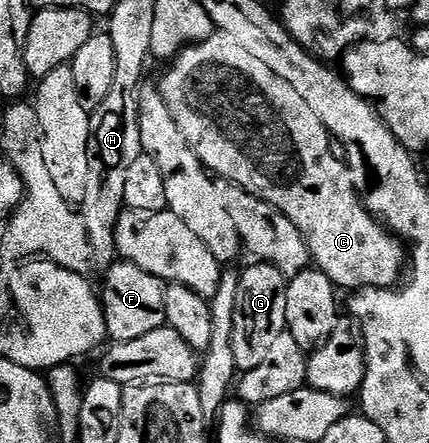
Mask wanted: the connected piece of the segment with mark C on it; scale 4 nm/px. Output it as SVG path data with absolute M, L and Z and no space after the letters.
M213 33L208 39L203 39L200 43L194 43L190 47L184 48L169 67L172 68L161 77L160 83L158 82L160 100L164 102L170 117L176 122L176 128L182 133L186 145L190 145L190 149L200 158L201 163L209 172L215 173L217 171L221 175L219 177L221 180L237 183L242 189L246 189L246 193L266 201L271 207L278 209L286 217L290 217L290 221L294 223L298 233L306 241L311 262L323 275L330 277L330 281L337 288L395 288L397 286L396 278L400 275L400 266L403 263L405 266L406 263L405 244L369 213L362 202L361 192L359 190L356 192L357 184L349 172L347 162L343 158L336 159L335 153L332 152L334 143L328 134L328 130L324 128L322 121L318 121L318 117L314 117L314 109L310 109L310 105L306 105L306 101L302 101L302 97L298 97L298 93L294 93L292 86L286 85L286 81L282 81L282 77L278 77L278 73L273 73L263 61L258 61L252 54L246 53L246 49L241 49L231 37L219 33Z

